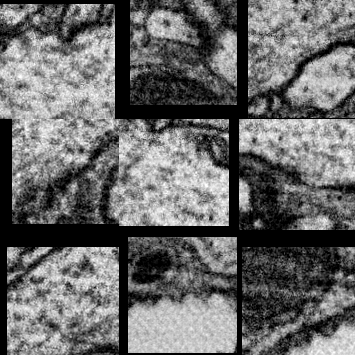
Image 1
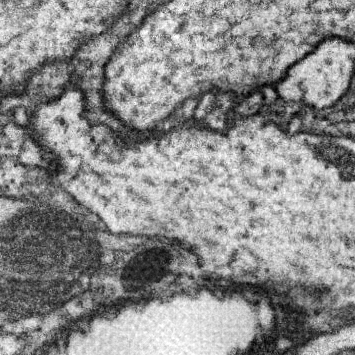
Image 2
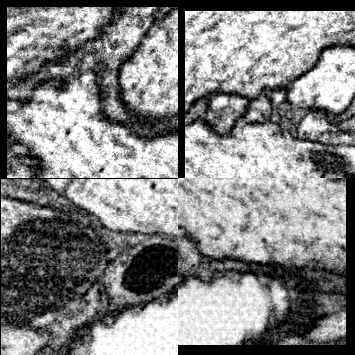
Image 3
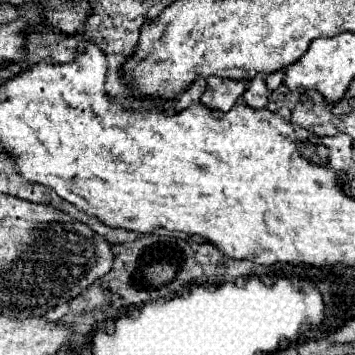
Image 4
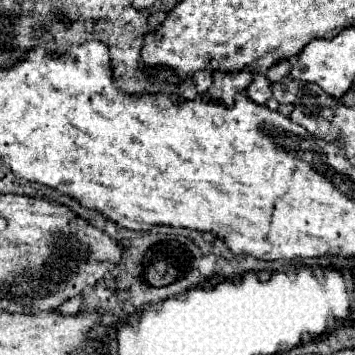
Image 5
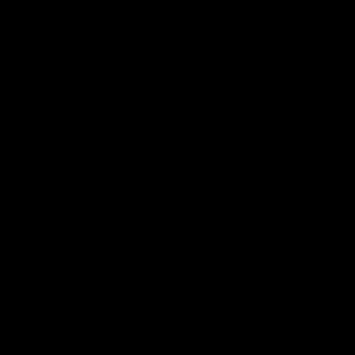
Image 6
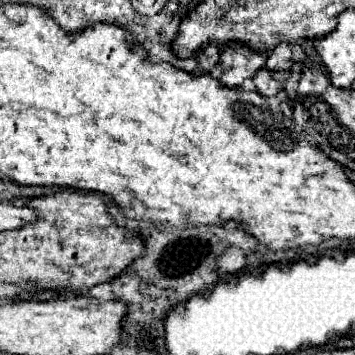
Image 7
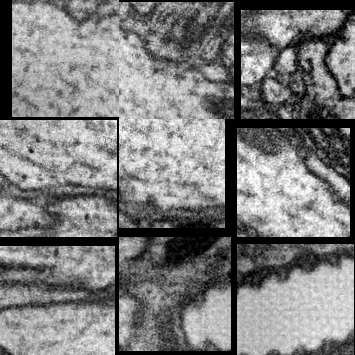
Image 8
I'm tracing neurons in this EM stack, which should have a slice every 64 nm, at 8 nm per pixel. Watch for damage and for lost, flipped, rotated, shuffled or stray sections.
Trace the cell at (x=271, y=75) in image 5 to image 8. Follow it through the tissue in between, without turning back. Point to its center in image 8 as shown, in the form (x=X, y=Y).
(x=287, y=63)

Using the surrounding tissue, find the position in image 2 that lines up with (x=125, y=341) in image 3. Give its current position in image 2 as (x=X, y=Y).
(x=125, y=340)

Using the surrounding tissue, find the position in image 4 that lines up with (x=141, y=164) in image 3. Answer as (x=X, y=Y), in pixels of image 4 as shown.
(x=134, y=158)

